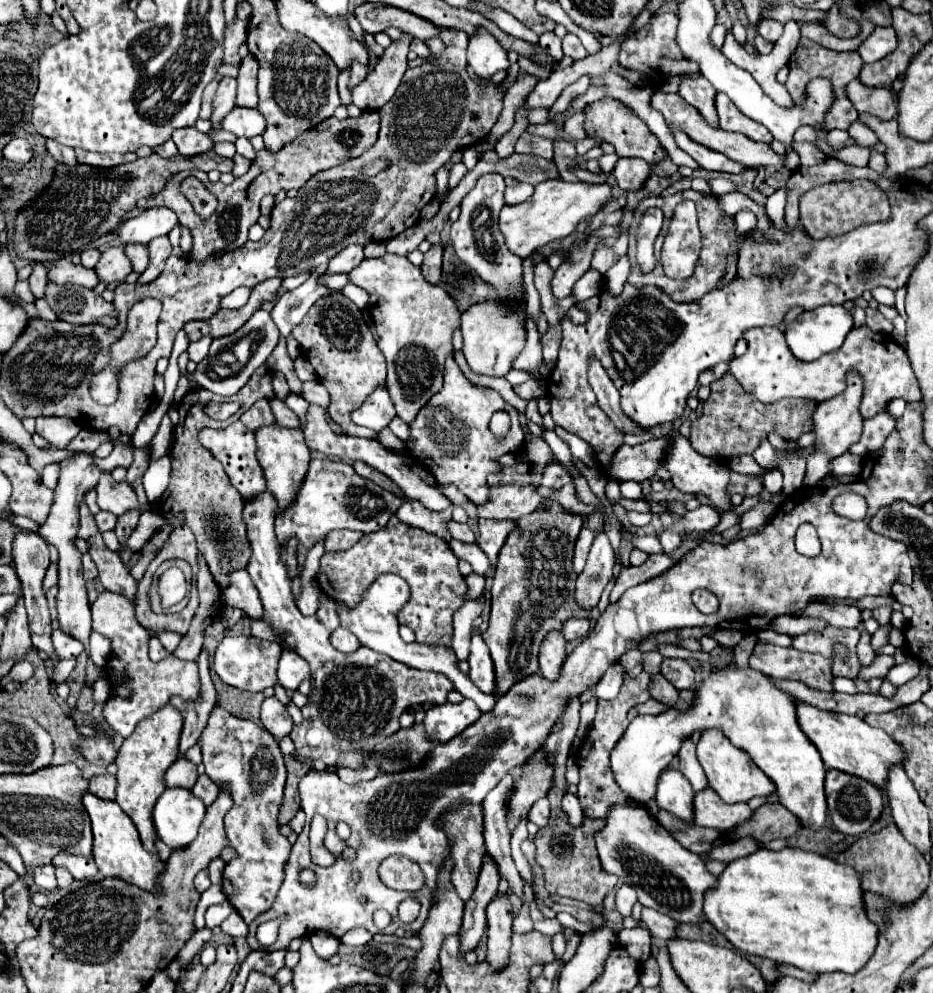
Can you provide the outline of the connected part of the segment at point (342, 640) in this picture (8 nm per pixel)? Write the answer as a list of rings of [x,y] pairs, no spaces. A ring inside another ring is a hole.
[[[336,628],[336,630],[332,632],[332,636],[330,636],[330,644],[332,644],[336,650],[344,652],[344,654],[350,654],[350,652],[354,652],[354,650],[360,648],[358,638],[356,638],[352,632],[344,630],[344,628]]]

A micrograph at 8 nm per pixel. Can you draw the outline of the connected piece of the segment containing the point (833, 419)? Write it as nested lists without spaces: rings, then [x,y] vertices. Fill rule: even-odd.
[[[850,370],[846,374],[846,384],[848,386],[846,386],[846,390],[842,394],[820,402],[816,412],[814,412],[814,432],[816,432],[818,450],[816,450],[814,456],[808,456],[810,486],[816,486],[826,474],[830,474],[830,470],[828,470],[828,460],[830,458],[844,454],[850,448],[850,444],[860,440],[864,418],[862,418],[858,408],[860,408],[860,400],[862,400],[862,394],[864,394],[864,378],[856,370]]]

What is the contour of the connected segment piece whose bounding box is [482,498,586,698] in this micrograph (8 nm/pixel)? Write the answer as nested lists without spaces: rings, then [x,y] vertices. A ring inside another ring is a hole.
[[[546,498],[544,506],[520,518],[516,532],[506,538],[492,582],[490,626],[482,634],[494,660],[494,698],[500,698],[518,680],[538,672],[538,646],[548,630],[560,628],[566,618],[586,616],[576,602],[578,574],[572,568],[572,552],[580,528],[580,514],[570,514],[560,502]]]

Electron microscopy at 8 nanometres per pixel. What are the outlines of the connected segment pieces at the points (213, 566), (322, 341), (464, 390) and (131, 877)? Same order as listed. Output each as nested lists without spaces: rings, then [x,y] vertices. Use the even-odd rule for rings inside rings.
[[[262,366],[260,370],[256,370],[256,374],[252,374],[250,382],[238,394],[232,396],[234,400],[242,402],[242,408],[224,422],[212,420],[202,410],[202,400],[198,398],[198,392],[192,392],[192,394],[188,392],[178,404],[180,422],[174,428],[174,444],[170,450],[172,474],[170,474],[170,484],[168,484],[166,492],[162,494],[158,506],[160,506],[160,512],[164,518],[170,518],[178,512],[186,514],[186,526],[190,526],[190,530],[194,532],[196,542],[198,542],[198,550],[200,550],[200,554],[204,554],[218,586],[224,586],[224,574],[228,574],[228,570],[246,568],[248,558],[250,558],[250,550],[248,550],[248,540],[246,540],[246,526],[242,522],[242,506],[244,506],[242,496],[232,486],[222,464],[198,442],[198,432],[204,426],[226,428],[232,422],[236,422],[240,418],[240,414],[244,410],[248,410],[256,400],[272,398],[272,396],[274,396],[272,374],[266,366]]]
[[[330,290],[328,296],[316,300],[304,320],[292,330],[292,336],[298,340],[302,354],[312,362],[320,382],[330,394],[330,418],[344,430],[348,436],[366,436],[376,438],[374,430],[356,426],[350,414],[360,408],[360,404],[372,394],[372,390],[386,382],[386,360],[380,354],[376,340],[354,302],[346,300],[340,290]]]
[[[450,356],[446,362],[444,388],[434,394],[412,420],[406,450],[414,460],[424,464],[436,476],[440,486],[452,484],[460,488],[472,502],[484,506],[484,502],[488,502],[490,498],[486,476],[502,472],[502,464],[496,460],[508,452],[518,452],[524,444],[524,432],[520,428],[518,416],[520,412],[510,406],[496,390],[474,386],[472,382],[468,382]],[[498,410],[508,412],[512,418],[512,428],[504,440],[494,440],[488,430],[490,416]]]
[[[86,792],[82,796],[84,808],[92,820],[92,832],[94,832],[94,862],[102,876],[114,876],[122,878],[126,882],[132,882],[144,890],[154,892],[156,890],[156,878],[164,870],[164,862],[160,862],[154,854],[146,852],[142,848],[140,836],[136,834],[136,826],[124,814],[124,810],[118,806],[116,800],[104,800],[96,798],[94,794]]]

